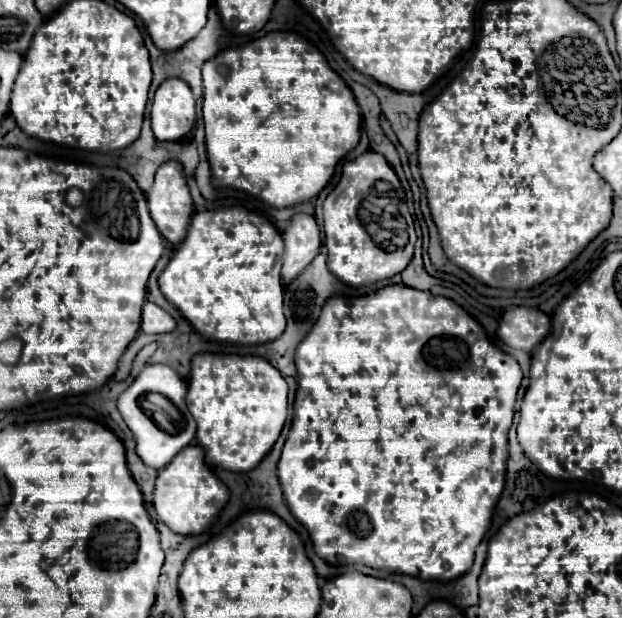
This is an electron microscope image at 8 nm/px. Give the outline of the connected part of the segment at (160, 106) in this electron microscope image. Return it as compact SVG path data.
M183 79L159 85L151 107L151 127L159 141L179 141L195 125L195 99Z

